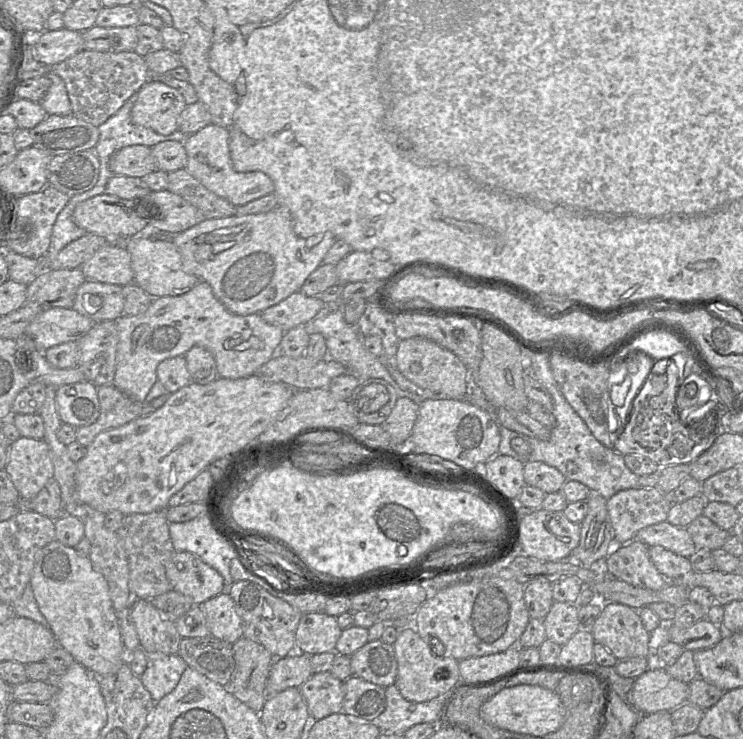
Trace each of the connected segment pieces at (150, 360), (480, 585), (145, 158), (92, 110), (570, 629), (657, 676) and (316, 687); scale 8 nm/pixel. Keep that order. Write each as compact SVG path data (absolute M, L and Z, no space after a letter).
M199 281L189 292L180 296L153 298L148 310L138 316L122 315L116 319L118 345L116 373L113 385L132 400L143 403L157 380L157 366L167 359L184 356L193 346L207 349L213 355L220 378L239 379L251 376L279 352L284 330L265 322L261 313L237 315L231 313L214 295L211 286Z
M498 576L452 584L436 593L431 593L423 602L413 616L414 629L421 637L426 635L437 637L444 645L447 655L457 660L503 652L517 645L531 619L524 601L524 586L525 584L516 580Z
M133 145L124 147L113 154L109 161L113 175L142 178L157 170L151 147Z
M82 50L50 68L64 81L73 114L96 127L115 114L151 78L144 58L134 51Z
M553 601L543 619L546 638L564 645L579 630L578 609L576 603Z
M660 664L634 679L628 702L641 714L672 711L686 703L689 683L673 678Z
M330 671L313 673L299 689L307 703L310 721L342 711L344 681L334 677Z

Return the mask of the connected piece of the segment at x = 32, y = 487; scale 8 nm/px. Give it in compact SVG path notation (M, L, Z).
M22 436L13 441L5 471L21 500L31 500L54 477L48 444L43 439Z

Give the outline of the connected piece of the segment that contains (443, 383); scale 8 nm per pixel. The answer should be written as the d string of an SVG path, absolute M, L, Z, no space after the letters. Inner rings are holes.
M425 338L400 340L394 364L401 374L414 384L447 395L445 400L466 399L467 369L455 354L431 340Z

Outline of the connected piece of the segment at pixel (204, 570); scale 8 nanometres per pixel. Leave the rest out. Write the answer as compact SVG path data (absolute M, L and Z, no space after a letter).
M190 552L173 553L166 563L166 577L172 590L190 598L196 606L224 591L221 574Z

